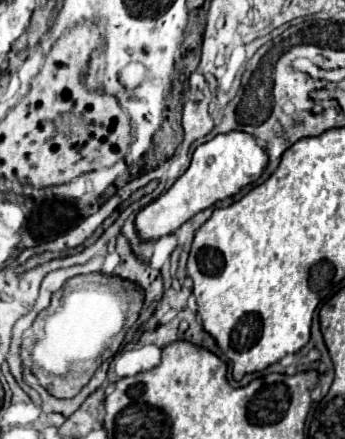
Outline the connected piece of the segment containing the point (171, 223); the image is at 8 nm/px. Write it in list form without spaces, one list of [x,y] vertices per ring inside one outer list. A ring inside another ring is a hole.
[[[232,131],[232,133],[222,133],[210,139],[208,143],[200,145],[194,151],[192,163],[188,171],[166,191],[162,193],[156,201],[146,205],[138,215],[136,215],[136,231],[142,235],[146,241],[156,241],[164,235],[174,233],[190,221],[196,213],[216,205],[218,201],[224,201],[228,197],[238,195],[244,187],[252,185],[258,175],[264,171],[268,163],[268,155],[262,147],[258,147],[256,139],[250,137],[248,133]]]

